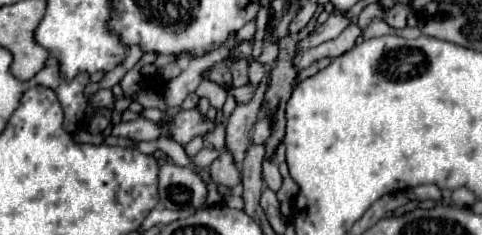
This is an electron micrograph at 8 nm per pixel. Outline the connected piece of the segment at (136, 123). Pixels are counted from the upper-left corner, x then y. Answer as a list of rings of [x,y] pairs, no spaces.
[[[144,116],[130,120],[130,122],[120,122],[112,128],[114,136],[124,136],[130,140],[158,140],[162,136],[162,128],[158,122],[152,122]]]

